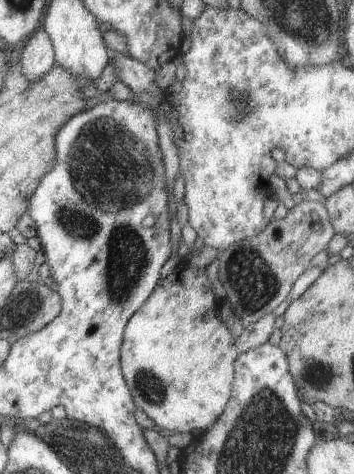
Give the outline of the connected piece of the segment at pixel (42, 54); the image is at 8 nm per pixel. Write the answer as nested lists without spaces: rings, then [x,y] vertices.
[[[44,26],[28,38],[28,45],[24,47],[22,57],[16,62],[22,67],[22,73],[30,83],[42,79],[42,75],[46,75],[54,67],[54,47]]]

